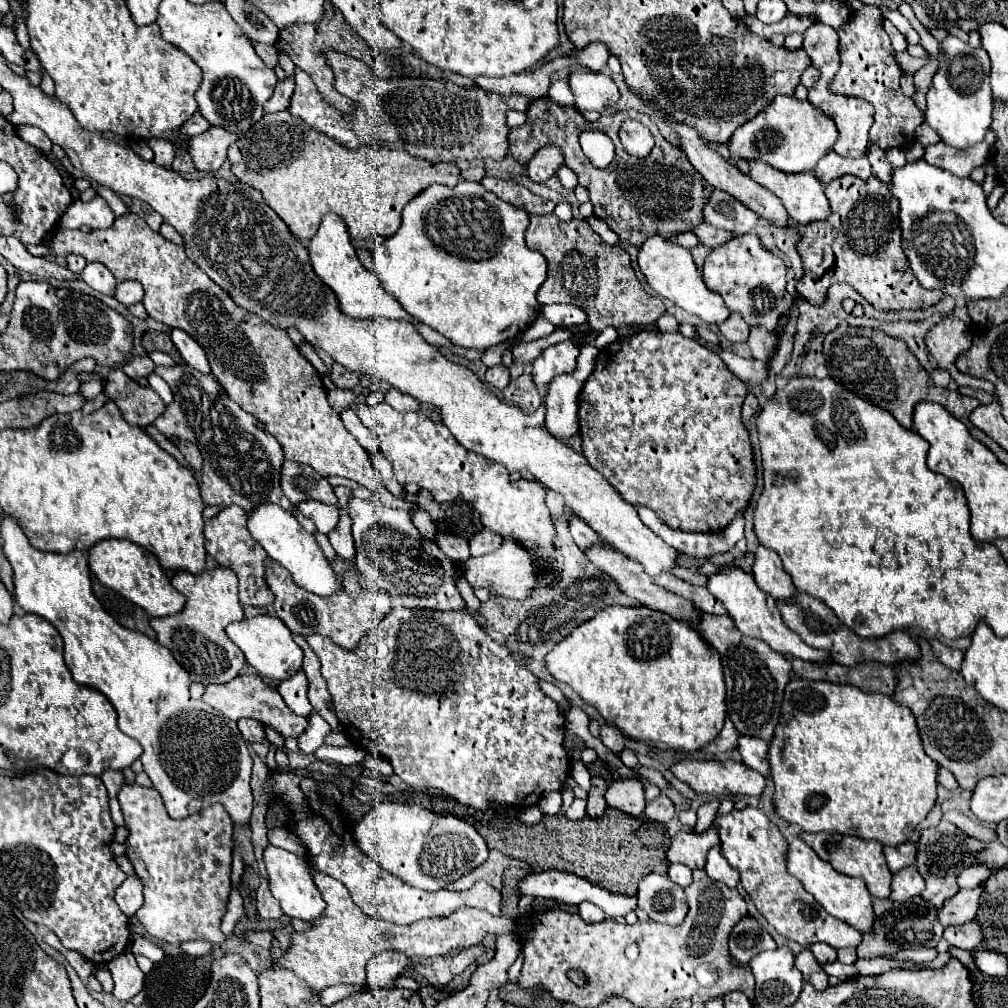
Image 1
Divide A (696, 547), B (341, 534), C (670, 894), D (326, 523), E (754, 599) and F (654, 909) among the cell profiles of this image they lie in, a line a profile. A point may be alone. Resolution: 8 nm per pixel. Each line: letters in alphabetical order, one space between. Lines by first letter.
A
B
C F
D
E

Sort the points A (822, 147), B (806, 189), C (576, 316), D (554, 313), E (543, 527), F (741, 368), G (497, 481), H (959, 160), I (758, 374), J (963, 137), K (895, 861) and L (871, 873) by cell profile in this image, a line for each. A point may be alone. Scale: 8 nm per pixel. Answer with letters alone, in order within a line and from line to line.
A
B
C D
E G
F I
H
J
K
L

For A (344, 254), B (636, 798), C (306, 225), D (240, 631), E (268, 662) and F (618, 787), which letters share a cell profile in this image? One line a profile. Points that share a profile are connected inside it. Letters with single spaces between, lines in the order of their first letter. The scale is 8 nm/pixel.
A
B F
C
D E

